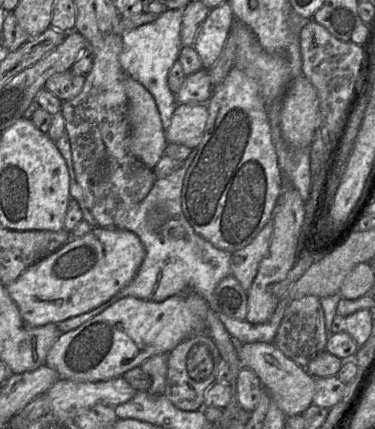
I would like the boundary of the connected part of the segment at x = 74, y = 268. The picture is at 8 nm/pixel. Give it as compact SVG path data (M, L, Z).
M93 227L83 237L71 238L57 251L29 266L5 288L28 326L57 324L109 301L131 283L145 255L141 240L133 232Z

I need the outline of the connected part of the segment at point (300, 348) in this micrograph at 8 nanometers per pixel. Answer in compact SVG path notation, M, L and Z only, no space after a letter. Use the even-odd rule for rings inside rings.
M308 295L290 302L278 327L273 344L288 358L301 367L326 348L328 332L324 311L317 296Z

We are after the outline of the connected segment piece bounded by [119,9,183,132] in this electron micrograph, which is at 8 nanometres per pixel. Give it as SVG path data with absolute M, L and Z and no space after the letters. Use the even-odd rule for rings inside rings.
M182 9L167 10L155 21L126 32L119 56L125 74L142 84L154 97L165 132L178 105L175 94L169 88L168 74L183 47L180 37L182 18Z

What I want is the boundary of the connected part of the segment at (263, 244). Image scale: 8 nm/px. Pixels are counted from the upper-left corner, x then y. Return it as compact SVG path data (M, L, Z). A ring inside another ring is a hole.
M271 219L250 244L232 254L231 275L238 280L246 292L257 275L261 260L268 252L272 233Z

